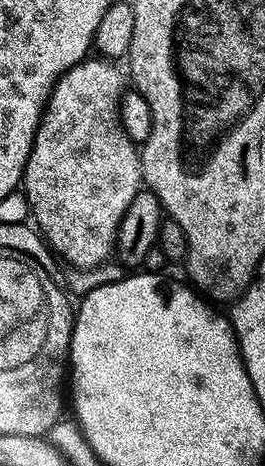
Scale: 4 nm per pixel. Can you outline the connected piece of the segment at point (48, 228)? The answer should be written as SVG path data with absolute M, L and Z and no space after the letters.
M88 57L82 63L64 73L60 79L55 80L55 88L51 90L51 97L47 100L47 106L43 112L43 118L39 121L39 128L35 134L35 144L29 153L29 161L23 170L23 182L21 191L26 196L30 207L30 218L34 226L41 232L46 244L55 252L56 256L64 264L72 263L75 267L99 267L107 258L114 256L117 251L117 240L119 238L119 226L129 209L129 205L139 195L144 186L143 181L143 160L140 148L137 143L127 136L127 131L123 128L123 123L119 120L119 102L123 99L123 86L129 83L128 76L118 67L118 62L107 57Z

